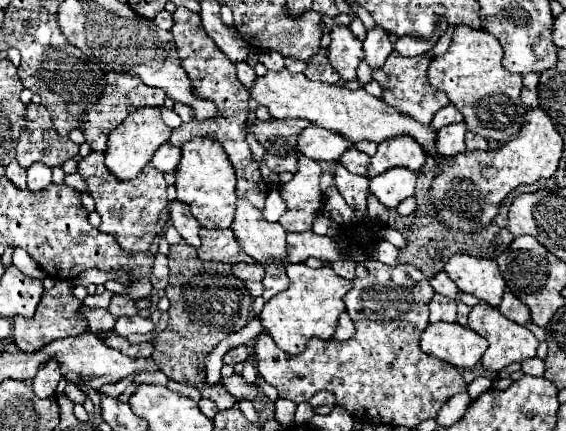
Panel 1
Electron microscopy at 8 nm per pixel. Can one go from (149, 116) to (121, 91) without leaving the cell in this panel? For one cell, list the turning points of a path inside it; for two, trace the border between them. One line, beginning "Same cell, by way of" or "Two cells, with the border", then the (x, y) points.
Two cells, with the border (105, 150), (107, 149), (107, 141), (109, 141), (109, 132), (113, 131), (117, 125), (120, 125), (127, 119), (128, 114), (143, 107), (161, 108)

